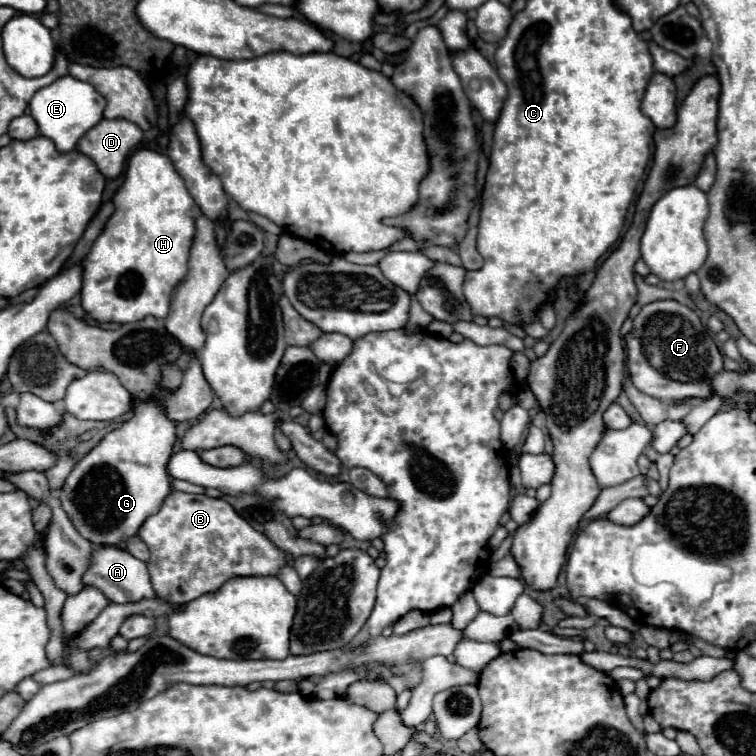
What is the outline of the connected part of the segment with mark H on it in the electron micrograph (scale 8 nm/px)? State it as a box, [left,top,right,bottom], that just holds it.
[82,149,202,323]

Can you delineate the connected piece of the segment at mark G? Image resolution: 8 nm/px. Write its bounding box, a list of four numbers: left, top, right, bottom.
[60,399,176,549]

